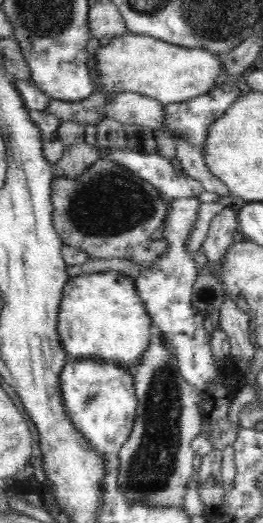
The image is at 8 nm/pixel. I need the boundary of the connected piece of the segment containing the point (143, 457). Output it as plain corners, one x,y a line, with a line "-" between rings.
152,330
151,343
140,356
133,368
135,377
135,395
138,401
135,422
127,442
119,450
117,479
123,495
129,503
159,507
183,507
183,497
187,490
189,479
193,474
193,459
196,457
191,446
191,440
202,432
201,428
201,398
195,385
187,383
179,373
179,361
173,349
167,345
162,333

